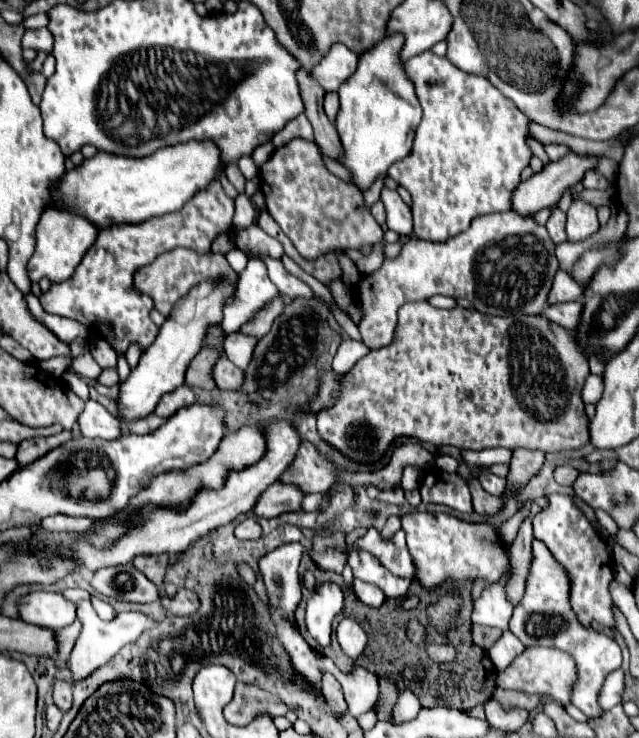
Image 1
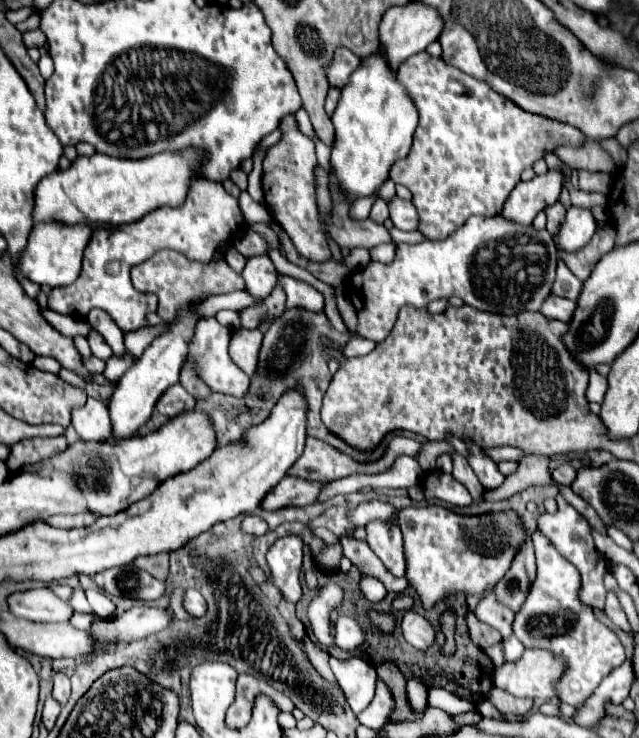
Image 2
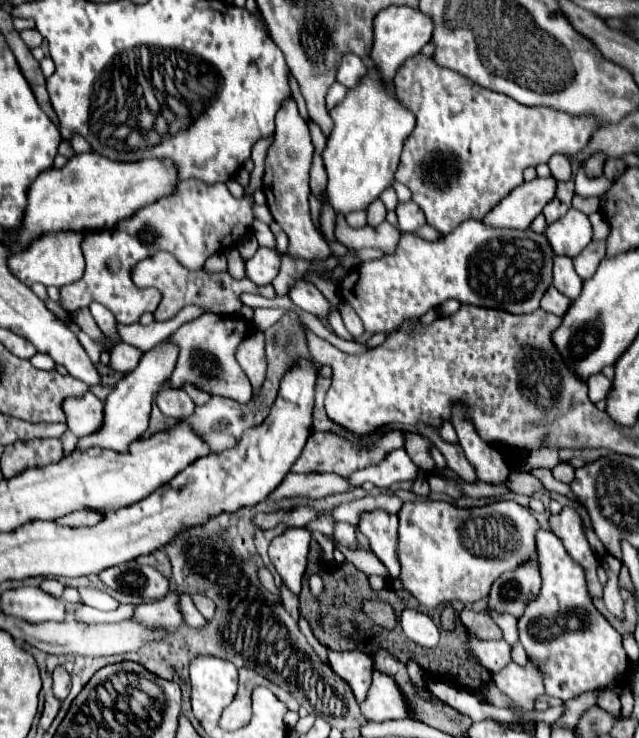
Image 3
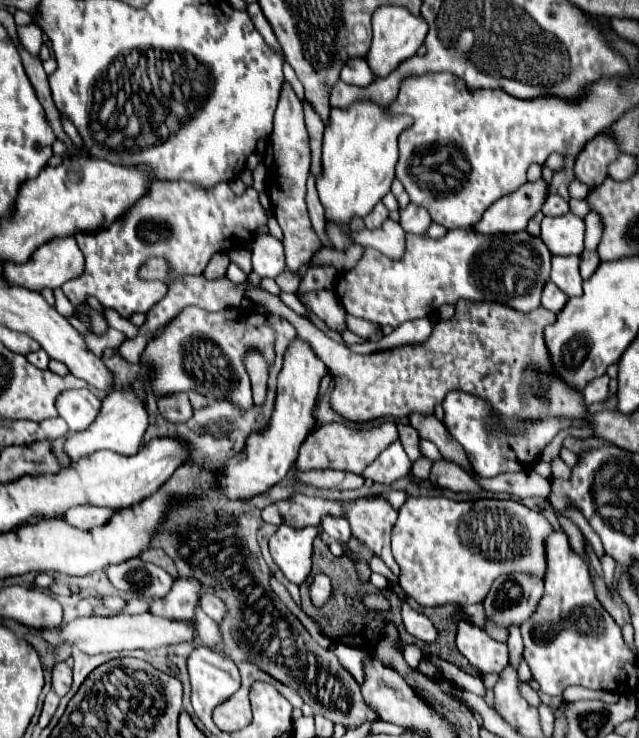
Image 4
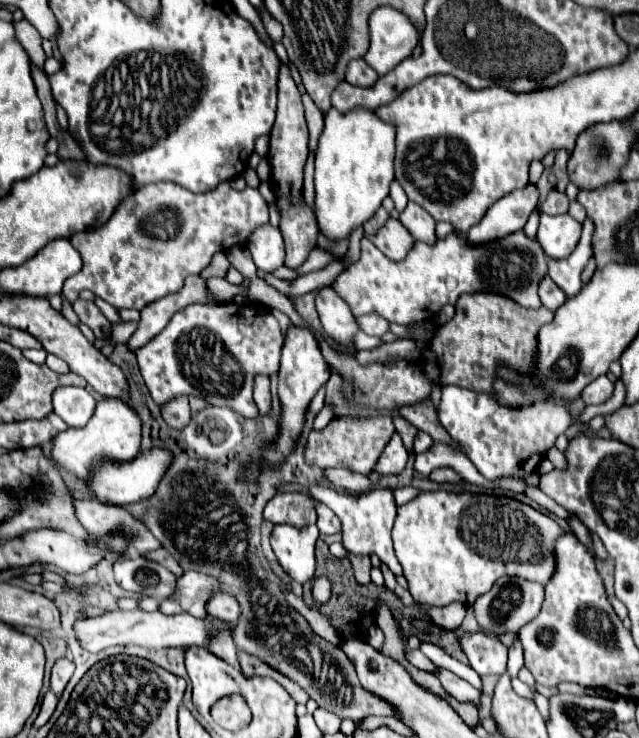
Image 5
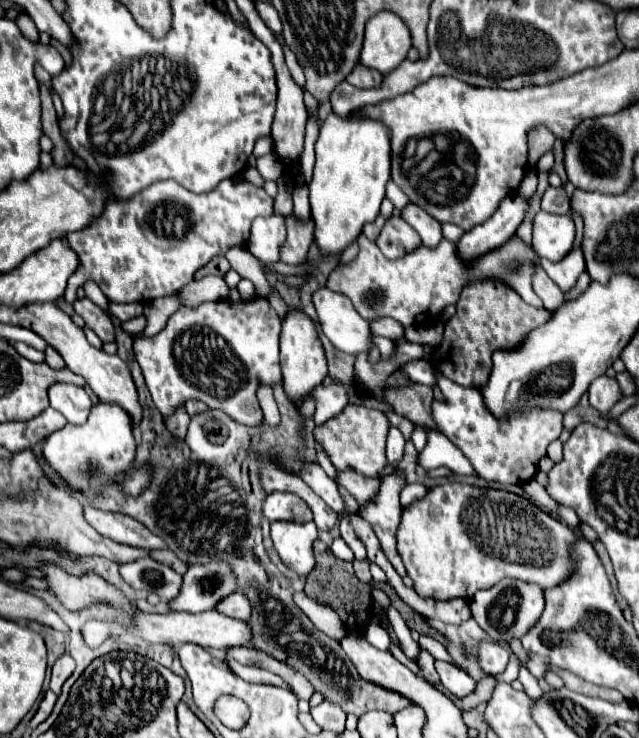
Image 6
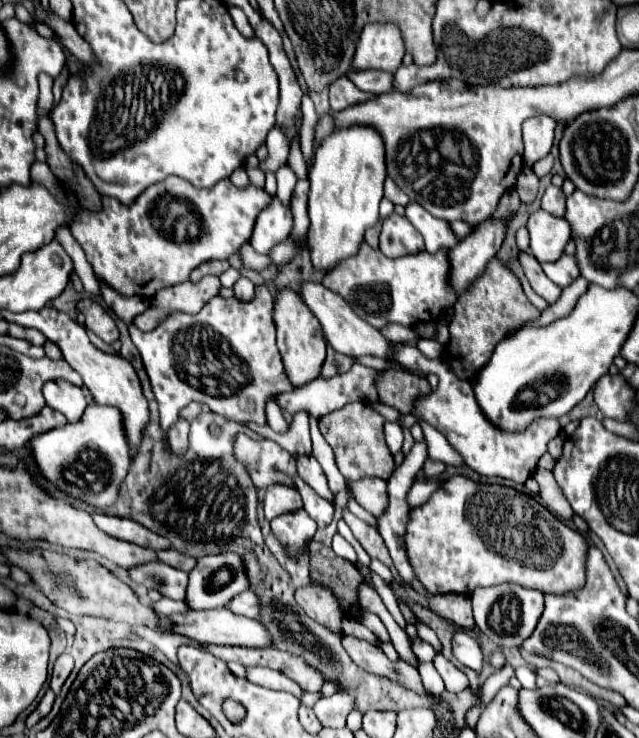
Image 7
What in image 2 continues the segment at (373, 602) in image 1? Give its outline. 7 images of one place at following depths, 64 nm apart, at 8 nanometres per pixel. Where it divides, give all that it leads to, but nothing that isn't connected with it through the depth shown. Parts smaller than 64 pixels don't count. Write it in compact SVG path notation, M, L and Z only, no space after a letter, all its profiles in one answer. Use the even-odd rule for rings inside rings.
M364 576L362 582L360 582L360 588L364 592L364 596L370 600L370 602L378 602L386 596L386 588L380 580L372 578L372 576Z

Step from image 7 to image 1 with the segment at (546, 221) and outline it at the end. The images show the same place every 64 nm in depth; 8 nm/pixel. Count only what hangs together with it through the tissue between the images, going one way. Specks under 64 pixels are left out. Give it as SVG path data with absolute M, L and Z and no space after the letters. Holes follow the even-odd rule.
M576 200L572 202L570 210L568 210L568 222L566 222L566 236L568 242L582 242L588 236L592 236L596 230L600 228L598 218L596 218L596 208Z

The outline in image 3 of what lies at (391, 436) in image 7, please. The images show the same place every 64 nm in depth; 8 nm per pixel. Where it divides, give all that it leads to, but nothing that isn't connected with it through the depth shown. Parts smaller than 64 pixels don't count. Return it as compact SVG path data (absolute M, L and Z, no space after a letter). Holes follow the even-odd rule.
M404 448L392 450L382 462L368 466L350 476L354 486L362 486L364 482L372 482L380 488L390 488L392 484L400 484L406 480L414 480L418 476L418 466L408 458Z

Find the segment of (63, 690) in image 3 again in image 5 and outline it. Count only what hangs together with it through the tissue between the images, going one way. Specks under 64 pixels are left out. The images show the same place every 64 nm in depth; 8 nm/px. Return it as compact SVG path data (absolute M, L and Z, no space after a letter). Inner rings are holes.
M68 658L56 660L56 664L54 664L54 668L52 668L52 678L50 678L50 688L52 688L52 692L54 692L56 696L62 694L64 686L66 686L68 680L72 678L72 672L74 672L72 660L68 660Z

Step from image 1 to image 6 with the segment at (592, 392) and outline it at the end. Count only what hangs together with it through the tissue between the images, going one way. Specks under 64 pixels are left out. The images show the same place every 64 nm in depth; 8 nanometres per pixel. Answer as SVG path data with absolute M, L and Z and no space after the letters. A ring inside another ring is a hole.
M600 376L600 378L596 378L596 382L590 384L588 396L590 396L590 404L600 414L608 414L612 410L612 406L622 400L622 390L620 390L616 378Z

